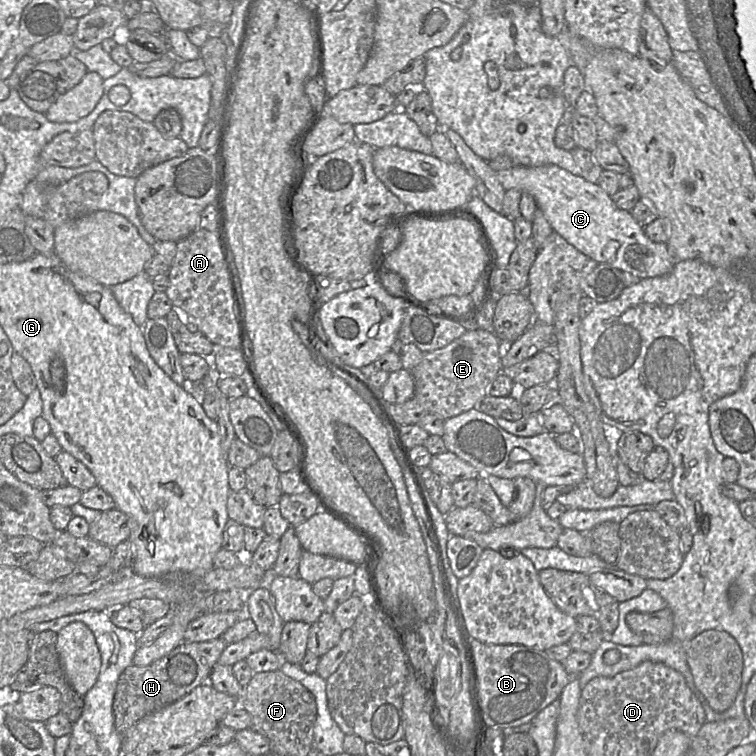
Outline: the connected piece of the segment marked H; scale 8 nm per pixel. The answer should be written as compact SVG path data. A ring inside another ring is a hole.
M222 637L205 642L183 641L170 653L149 665L128 666L119 677L113 700L117 732L125 736L144 716L183 698L197 686L208 683L212 669L227 645Z

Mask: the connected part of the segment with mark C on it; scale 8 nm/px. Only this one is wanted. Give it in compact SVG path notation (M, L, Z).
M557 165L538 167L514 166L497 172L503 188L522 189L533 196L553 231L561 235L577 250L599 264L609 264L640 279L669 273L676 261L668 252L666 243L650 240L630 211L618 208L598 184L582 176L573 175Z

